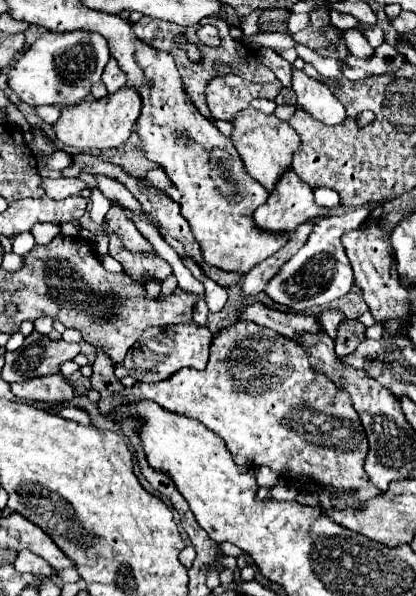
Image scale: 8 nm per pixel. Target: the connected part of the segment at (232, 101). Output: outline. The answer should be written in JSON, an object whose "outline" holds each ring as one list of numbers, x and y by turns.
{"outline":[[223,75,207,83,205,101,213,119,229,121,237,111,247,109,249,103,257,97,275,99,281,87,283,85,279,81,255,85,255,83,245,81,239,75]]}

